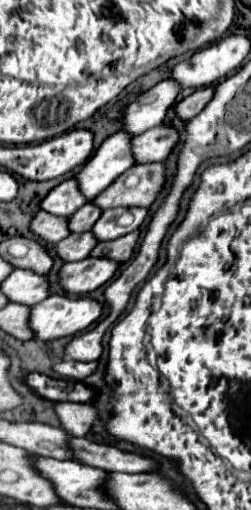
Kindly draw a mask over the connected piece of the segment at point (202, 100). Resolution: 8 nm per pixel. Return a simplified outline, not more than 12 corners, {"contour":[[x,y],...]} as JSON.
{"contour":[[214,87],[196,89],[176,105],[178,117],[192,119],[214,97]]}

